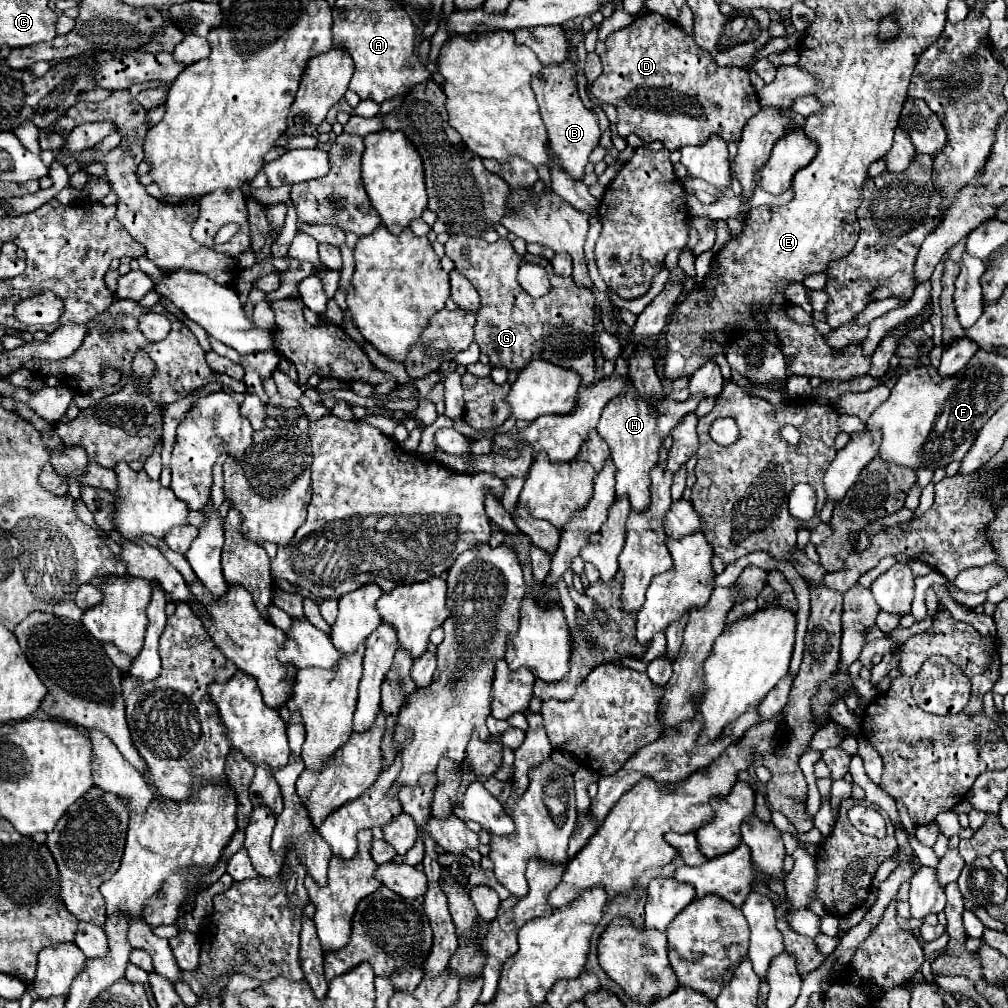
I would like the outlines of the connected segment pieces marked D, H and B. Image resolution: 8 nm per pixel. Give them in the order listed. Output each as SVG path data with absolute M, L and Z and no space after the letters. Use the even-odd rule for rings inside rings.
M651 12L635 20L631 26L611 32L605 40L605 46L605 54L601 54L603 72L593 82L591 92L597 100L615 106L619 114L617 134L623 138L637 134L645 144L659 140L671 152L679 150L681 146L703 144L713 132L725 142L737 142L745 120L761 110L757 92L751 86L749 72L745 68L715 68L711 56L707 56L707 52L695 44L695 38L685 34L677 22L663 18L661 14Z
M633 382L627 384L627 390L615 396L605 408L599 418L597 430L603 440L609 444L611 458L617 466L617 494L629 496L633 510L647 510L649 504L649 472L657 464L659 448L663 436L667 436L681 416L695 412L697 404L703 400L703 394L691 394L685 402L675 402L667 394L653 398L647 394L639 394Z
M567 60L563 64L545 66L539 72L539 76L533 78L533 92L537 96L539 112L547 126L547 134L549 134L549 142L551 142L555 158L575 180L583 180L585 166L589 162L587 158L595 150L601 130L599 130L597 114L593 110L589 110L587 106L583 106L583 102L579 98L575 64L571 60Z

